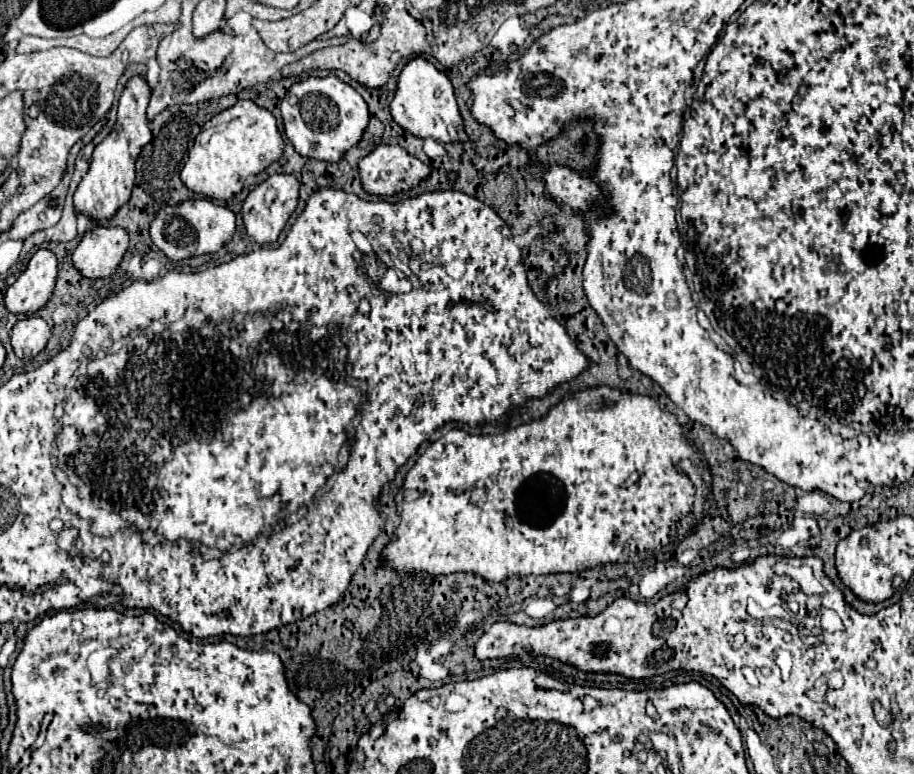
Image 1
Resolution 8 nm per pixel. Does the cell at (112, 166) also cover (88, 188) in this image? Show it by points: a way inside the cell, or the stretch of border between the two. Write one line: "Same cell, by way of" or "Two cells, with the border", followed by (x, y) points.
Same cell, by way of (108, 175), (88, 185)

